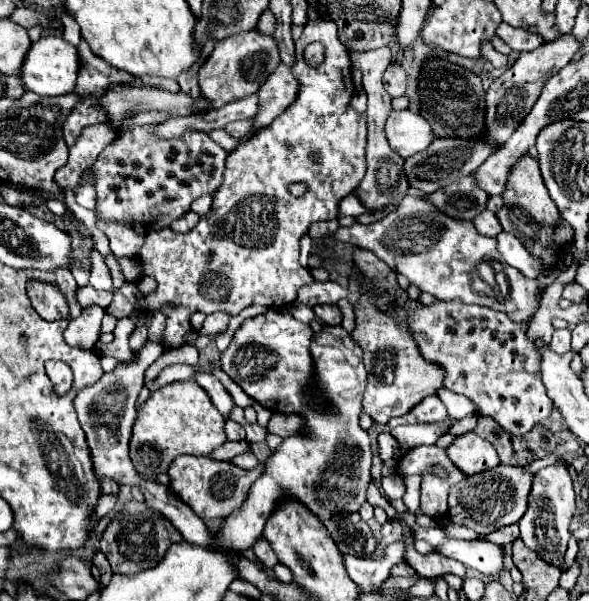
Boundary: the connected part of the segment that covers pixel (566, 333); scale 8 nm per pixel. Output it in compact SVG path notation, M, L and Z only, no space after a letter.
M570 329L554 331L554 337L550 341L550 349L554 353L568 353L570 351Z

